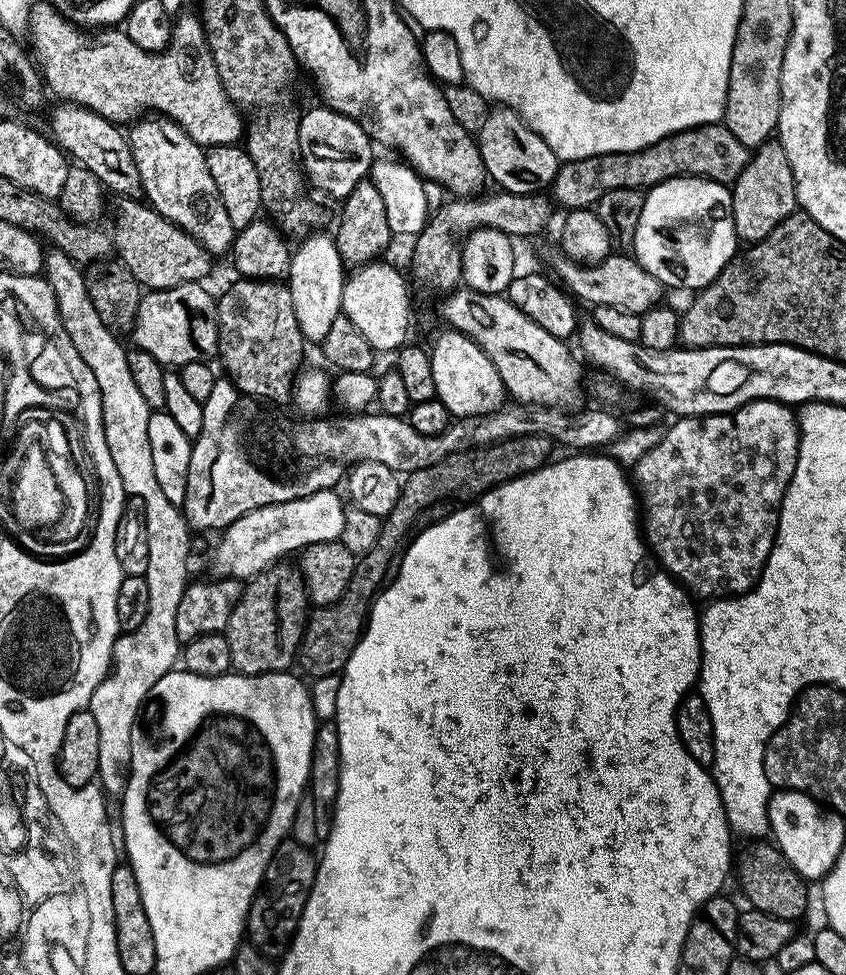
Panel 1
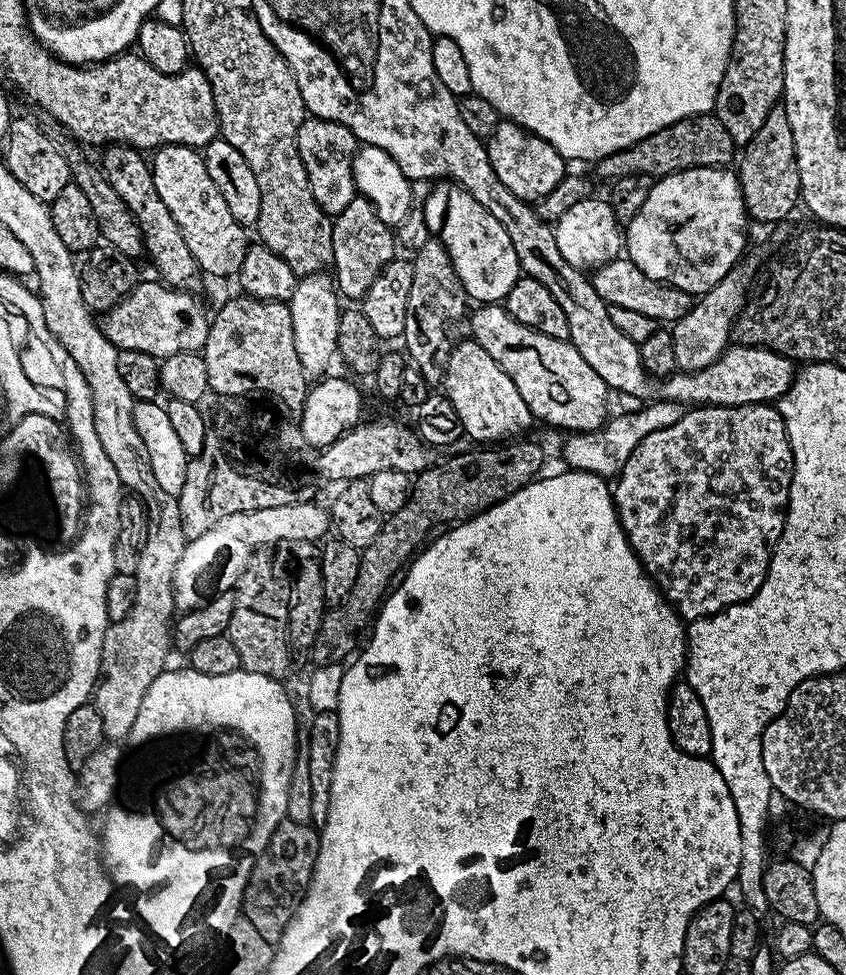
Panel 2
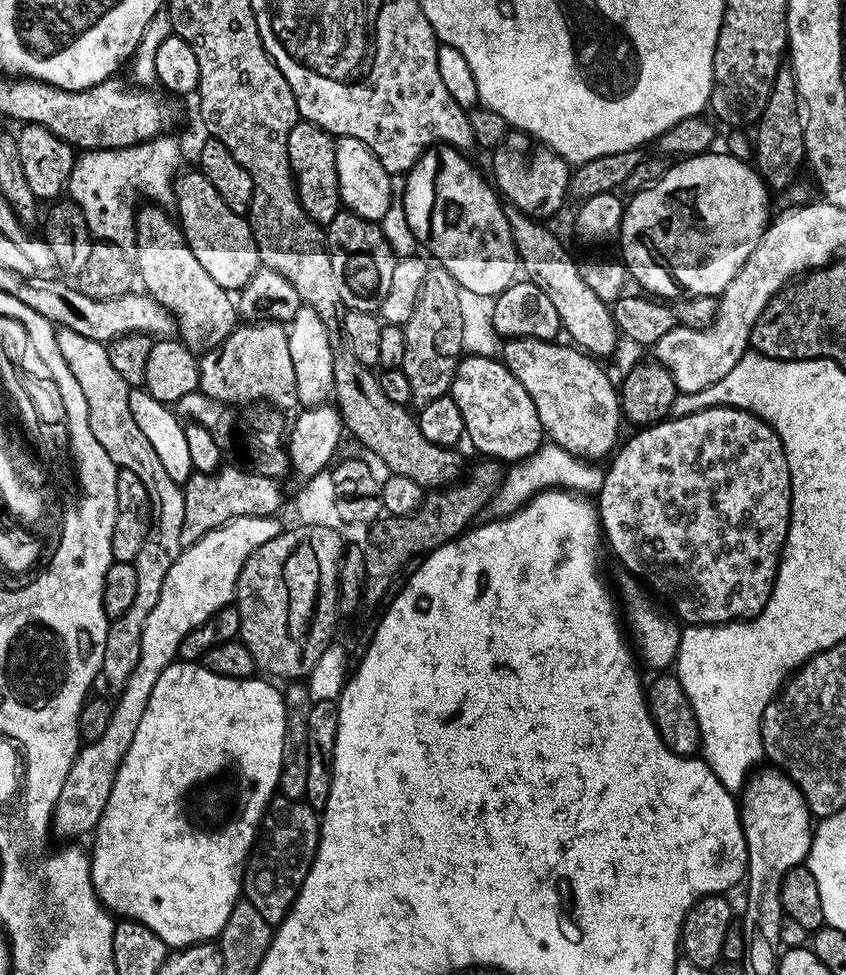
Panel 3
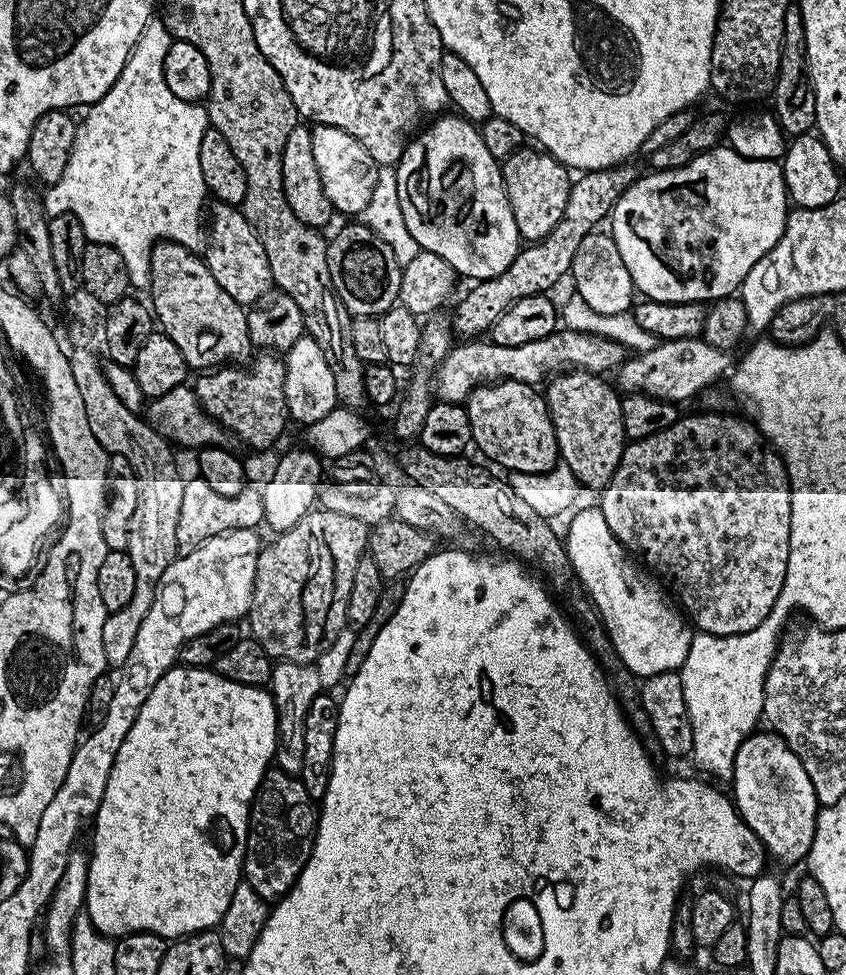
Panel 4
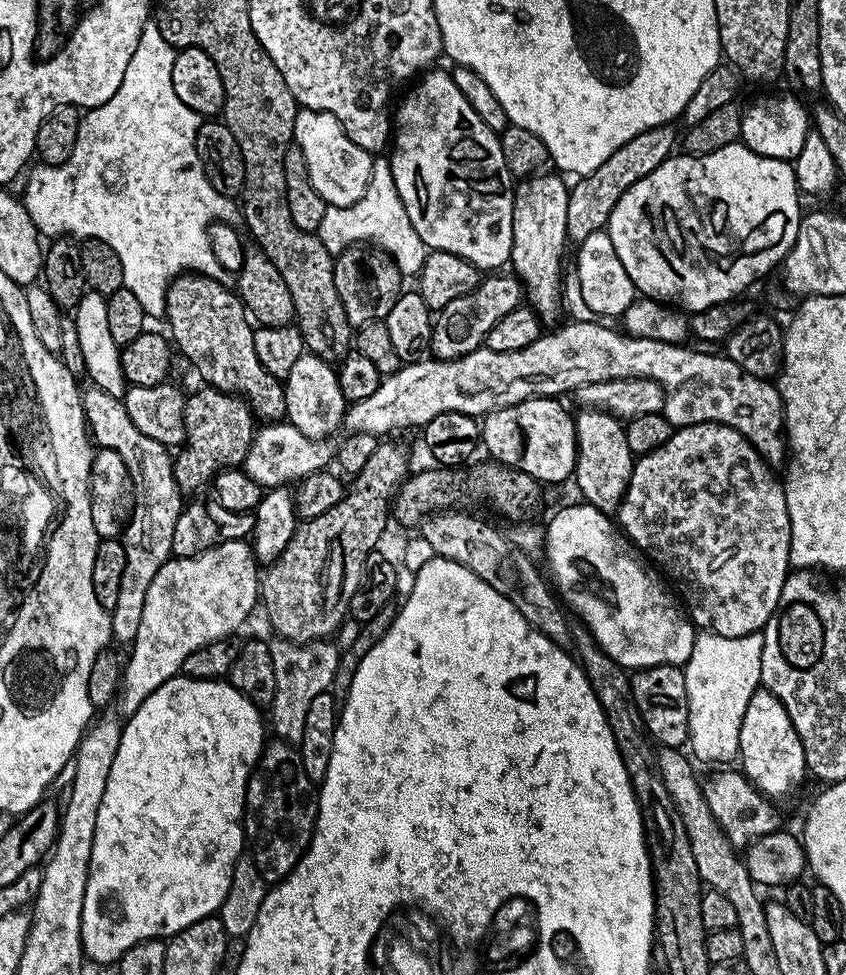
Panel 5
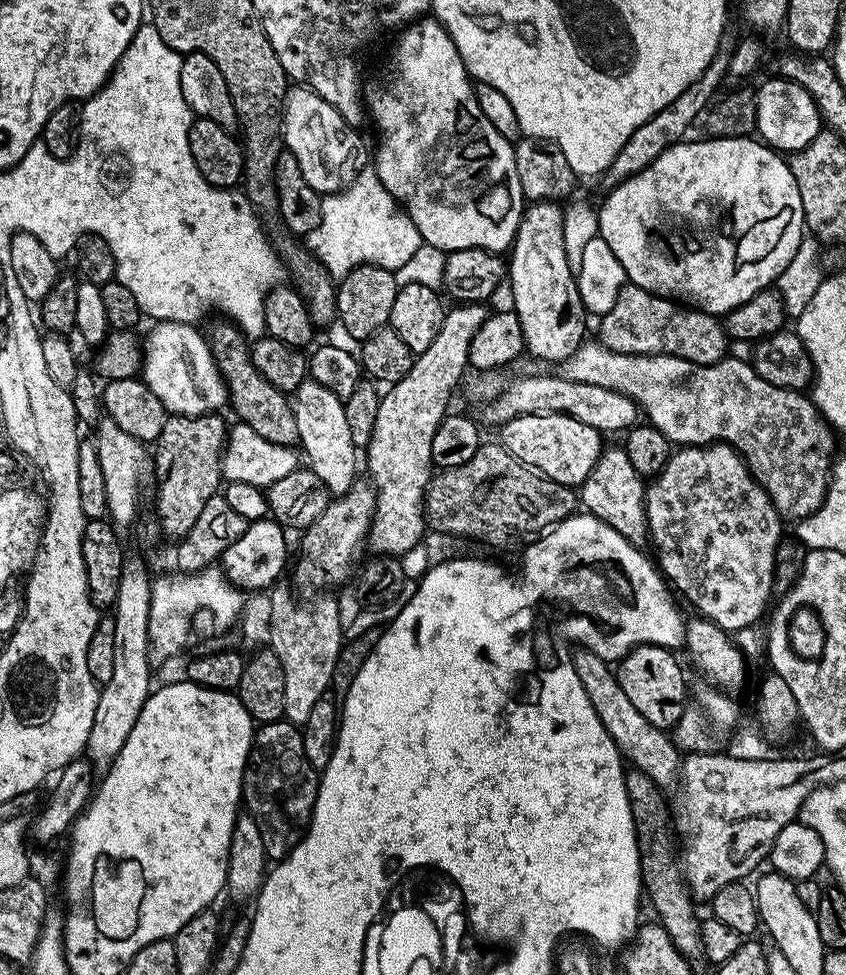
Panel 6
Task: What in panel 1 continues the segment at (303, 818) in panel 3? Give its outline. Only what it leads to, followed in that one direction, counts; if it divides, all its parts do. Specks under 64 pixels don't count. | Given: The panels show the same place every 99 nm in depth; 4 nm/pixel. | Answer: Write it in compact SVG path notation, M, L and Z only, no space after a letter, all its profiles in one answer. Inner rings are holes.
M289 838L281 842L274 858L270 858L270 866L266 866L264 883L252 900L246 925L247 939L263 956L283 957L296 936L296 927L300 925L308 892L316 880L318 860L312 855L313 849L304 848L297 840Z

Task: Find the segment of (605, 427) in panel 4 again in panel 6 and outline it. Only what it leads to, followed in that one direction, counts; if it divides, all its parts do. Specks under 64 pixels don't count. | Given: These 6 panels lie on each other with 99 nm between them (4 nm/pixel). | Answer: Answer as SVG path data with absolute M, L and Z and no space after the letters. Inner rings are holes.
M605 447L601 451L594 470L590 470L583 484L579 485L578 500L583 511L606 522L606 526L614 526L614 530L618 530L622 538L626 538L631 544L640 546L648 540L648 519L644 505L645 491L645 477L640 476L638 470L634 470L630 458L626 458L624 447Z

